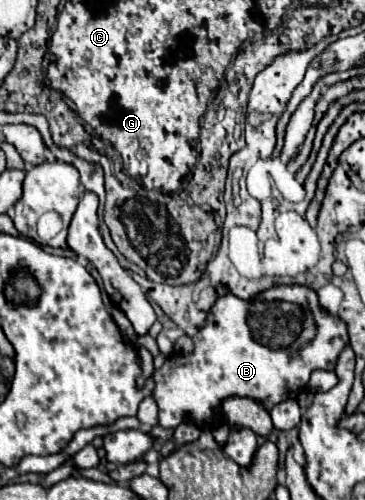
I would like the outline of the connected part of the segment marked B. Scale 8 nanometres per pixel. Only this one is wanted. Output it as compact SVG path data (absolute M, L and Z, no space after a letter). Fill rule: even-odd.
M274 285L264 293L244 301L232 293L222 295L210 309L206 325L194 335L194 349L190 353L172 355L166 363L154 371L154 399L158 403L158 417L162 427L178 427L184 421L190 421L198 427L212 429L224 421L224 413L220 403L232 395L244 395L248 399L256 399L256 403L264 403L268 411L290 399L290 395L298 395L306 389L312 371L334 371L336 359L340 351L348 345L348 325L338 317L324 311L318 303L318 295L314 289L306 285ZM306 303L314 303L314 321L316 321L316 337L300 345L302 333L306 333Z

